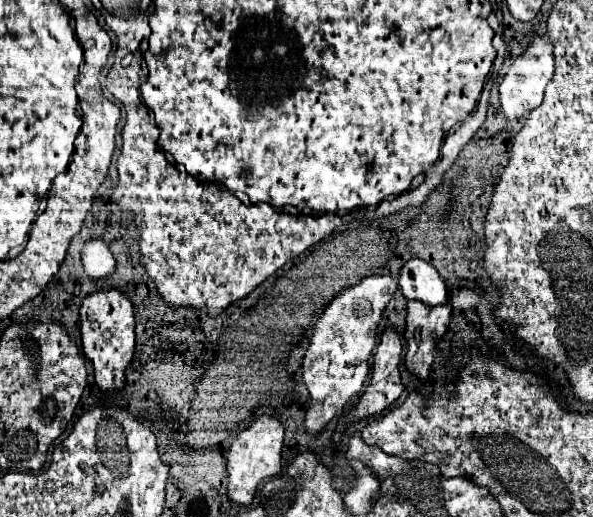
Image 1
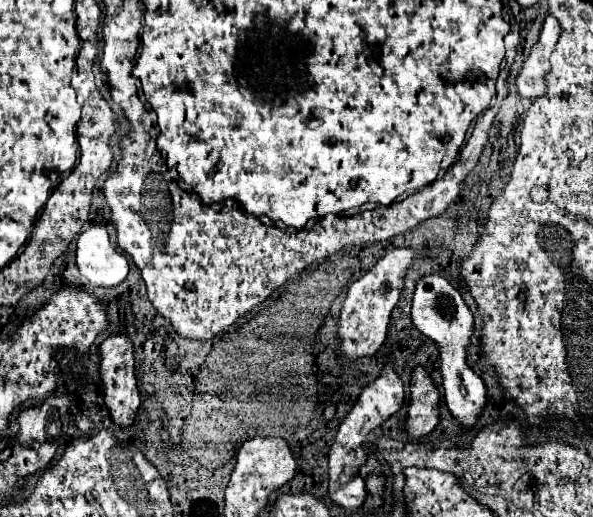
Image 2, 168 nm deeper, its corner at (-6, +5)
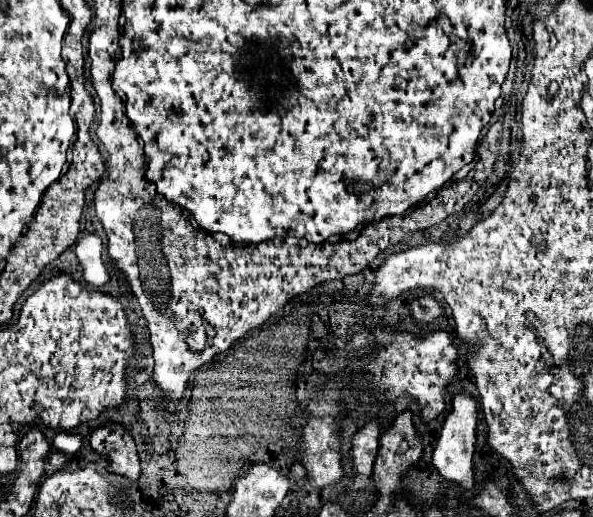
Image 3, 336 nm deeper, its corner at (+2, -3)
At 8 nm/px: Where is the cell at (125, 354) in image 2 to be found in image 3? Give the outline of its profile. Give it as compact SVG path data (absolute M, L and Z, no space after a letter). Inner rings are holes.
M108 424L106 428L96 428L90 436L90 446L96 454L108 456L108 472L126 476L130 482L140 478L140 460L132 436L120 424Z

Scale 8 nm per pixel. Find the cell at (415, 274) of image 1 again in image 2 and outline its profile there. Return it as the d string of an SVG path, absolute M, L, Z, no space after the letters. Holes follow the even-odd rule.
M440 274L422 276L416 282L414 300L412 300L412 322L414 326L438 344L440 352L440 372L444 378L444 400L452 416L462 426L474 426L486 404L486 388L478 374L466 364L466 350L474 334L474 316L466 306L462 294L450 284L448 278Z

